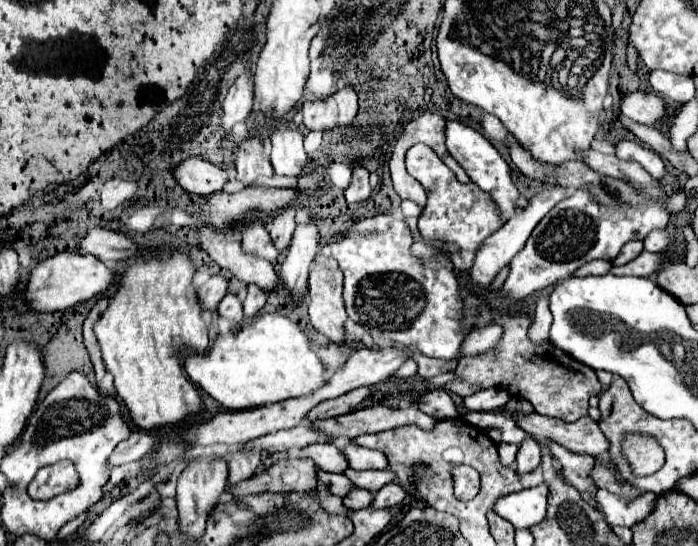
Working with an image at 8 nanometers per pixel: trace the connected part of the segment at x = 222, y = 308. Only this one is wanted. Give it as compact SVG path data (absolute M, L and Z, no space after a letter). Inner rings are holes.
M227 294L219 306L217 306L217 312L225 318L231 318L235 322L243 322L243 302L235 296L235 294Z

